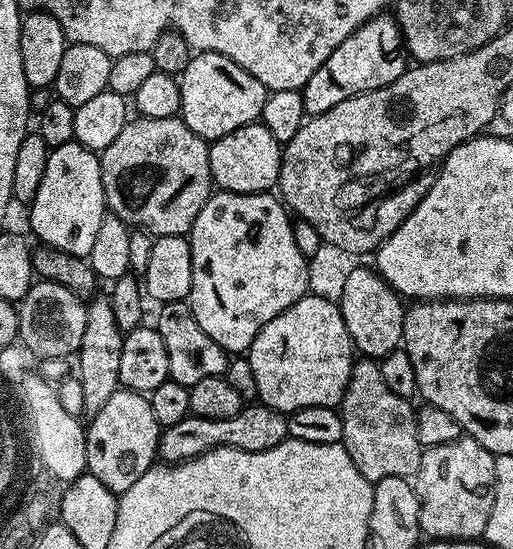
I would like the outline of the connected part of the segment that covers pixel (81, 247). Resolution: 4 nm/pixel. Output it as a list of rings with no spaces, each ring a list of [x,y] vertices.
[[[75,140],[51,150],[30,212],[28,221],[32,224],[33,238],[36,236],[47,248],[87,259],[106,212],[99,156]]]

